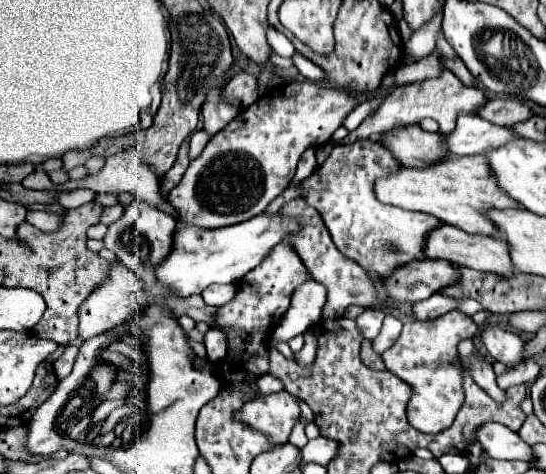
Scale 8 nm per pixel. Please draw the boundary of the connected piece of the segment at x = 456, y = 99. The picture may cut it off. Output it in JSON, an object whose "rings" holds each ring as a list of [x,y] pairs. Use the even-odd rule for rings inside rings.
{"rings":[[[443,71],[441,77],[437,79],[427,79],[421,83],[409,83],[403,87],[395,87],[385,101],[381,103],[381,107],[377,109],[377,113],[373,117],[367,117],[359,127],[357,127],[357,139],[361,137],[377,137],[385,131],[391,131],[393,127],[399,125],[415,125],[421,119],[429,117],[435,119],[439,123],[439,131],[443,135],[449,135],[455,129],[455,121],[459,113],[477,113],[477,109],[481,109],[487,103],[487,97],[481,89],[477,87],[467,87],[463,85],[451,71]]]}

